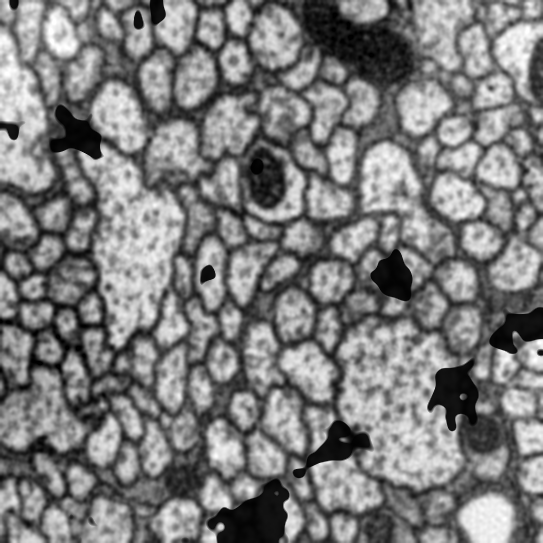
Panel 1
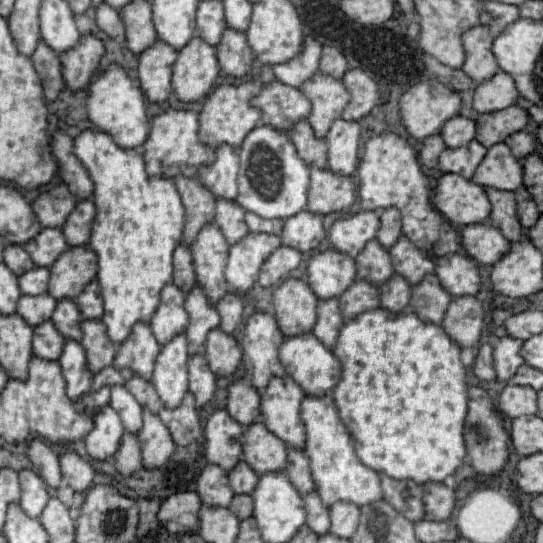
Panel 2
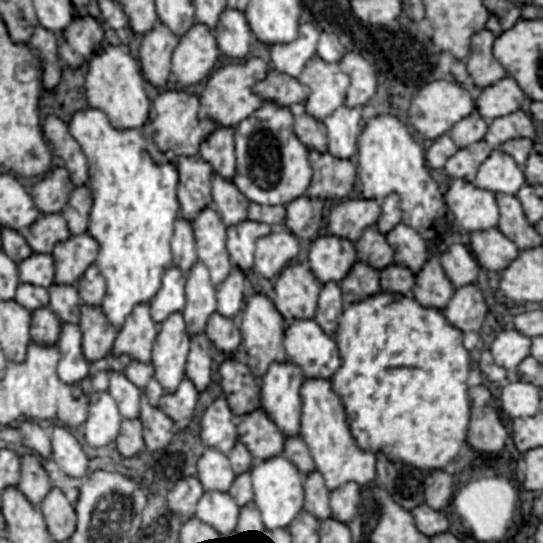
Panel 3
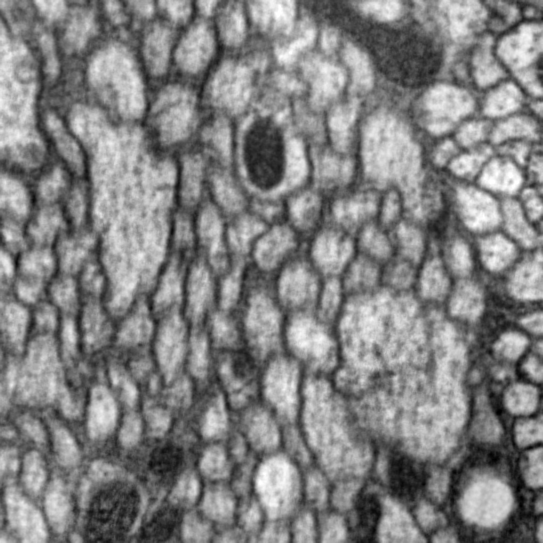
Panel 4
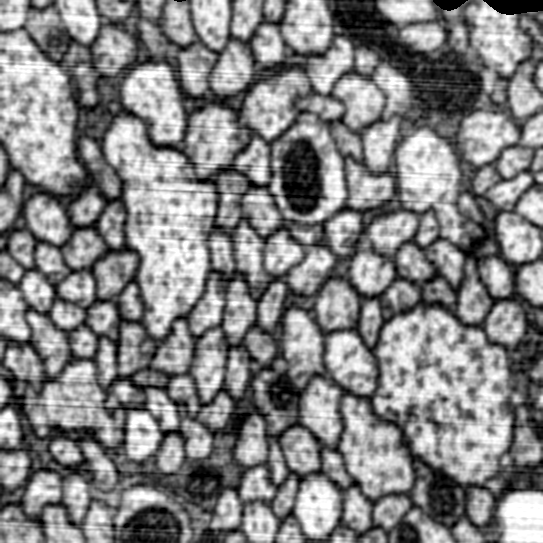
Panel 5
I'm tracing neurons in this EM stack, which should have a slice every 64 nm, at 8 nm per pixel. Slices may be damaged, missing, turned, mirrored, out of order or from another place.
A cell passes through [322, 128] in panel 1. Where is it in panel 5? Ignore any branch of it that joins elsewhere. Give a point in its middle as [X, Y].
[365, 103]

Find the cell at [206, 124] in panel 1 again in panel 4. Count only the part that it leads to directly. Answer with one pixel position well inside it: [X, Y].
[230, 88]

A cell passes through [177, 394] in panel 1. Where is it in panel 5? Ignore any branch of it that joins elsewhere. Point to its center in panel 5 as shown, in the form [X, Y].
[209, 367]

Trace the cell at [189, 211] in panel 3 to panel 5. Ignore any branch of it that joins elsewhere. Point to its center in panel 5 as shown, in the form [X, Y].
[231, 185]

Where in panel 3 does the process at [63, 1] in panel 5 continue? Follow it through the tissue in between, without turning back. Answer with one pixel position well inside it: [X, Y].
[54, 11]

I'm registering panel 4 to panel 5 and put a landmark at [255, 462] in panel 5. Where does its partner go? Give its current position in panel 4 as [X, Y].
[215, 432]

